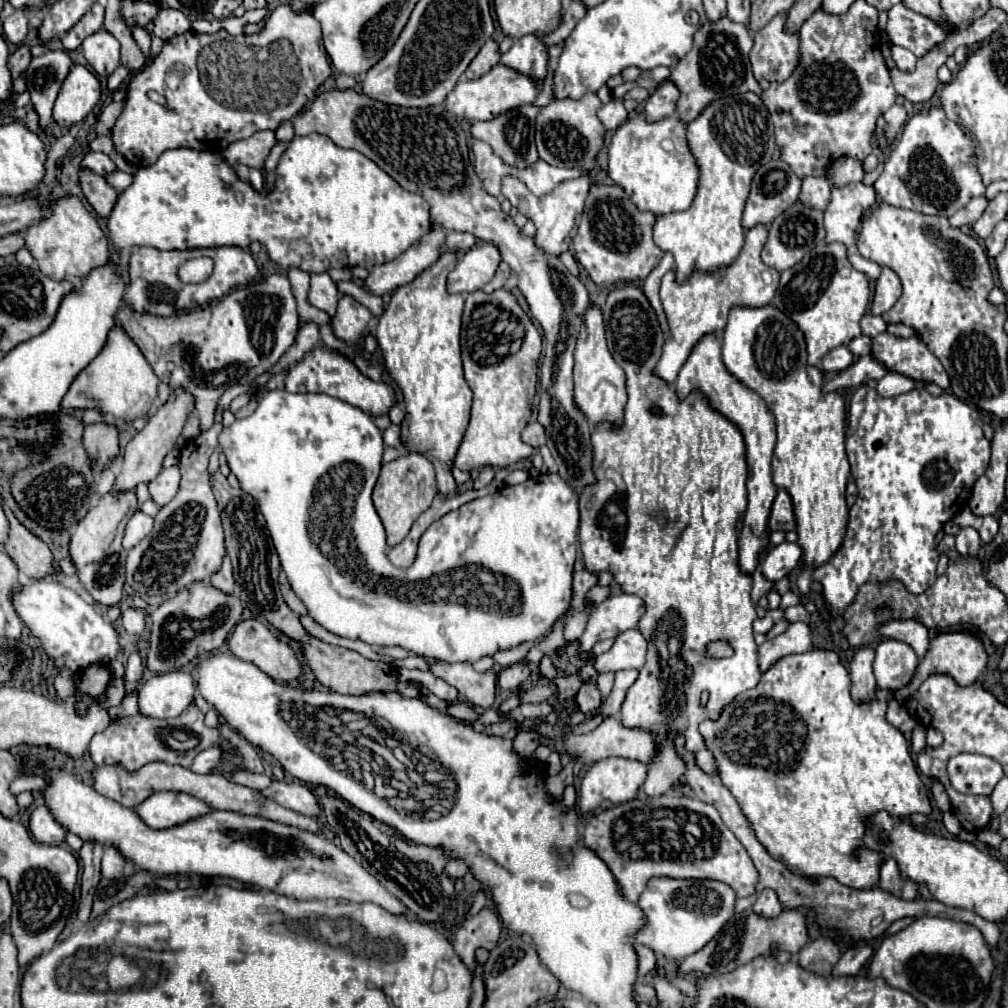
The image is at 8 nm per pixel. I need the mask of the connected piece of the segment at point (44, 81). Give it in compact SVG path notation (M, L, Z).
M49 50L41 56L35 56L25 70L27 88L31 92L31 102L39 114L41 128L47 128L53 122L53 102L71 64L73 60L65 50Z

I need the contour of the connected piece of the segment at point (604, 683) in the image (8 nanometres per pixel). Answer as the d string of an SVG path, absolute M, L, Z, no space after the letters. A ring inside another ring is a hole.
M613 672L599 674L597 679L597 687L601 692L602 697L605 696L606 698L610 694L613 687L613 680L614 680Z

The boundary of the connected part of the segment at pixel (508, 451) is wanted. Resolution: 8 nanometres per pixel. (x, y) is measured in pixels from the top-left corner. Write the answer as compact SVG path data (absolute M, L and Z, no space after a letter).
M501 288L491 294L477 290L467 296L461 326L461 352L465 380L473 390L473 408L463 442L455 454L455 466L465 472L479 466L505 468L531 456L533 448L521 442L521 430L531 418L541 334L511 290Z

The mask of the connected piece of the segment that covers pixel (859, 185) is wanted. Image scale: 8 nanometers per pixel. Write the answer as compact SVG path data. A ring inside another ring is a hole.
M853 182L853 184L847 184L843 188L831 188L831 202L827 204L827 210L825 210L825 230L827 230L827 242L843 242L847 246L847 256L849 256L849 262L853 264L855 270L867 274L869 278L879 278L881 274L881 266L863 258L857 250L857 230L861 226L861 216L877 202L877 196L875 196L875 188L873 186L865 186L863 182Z

